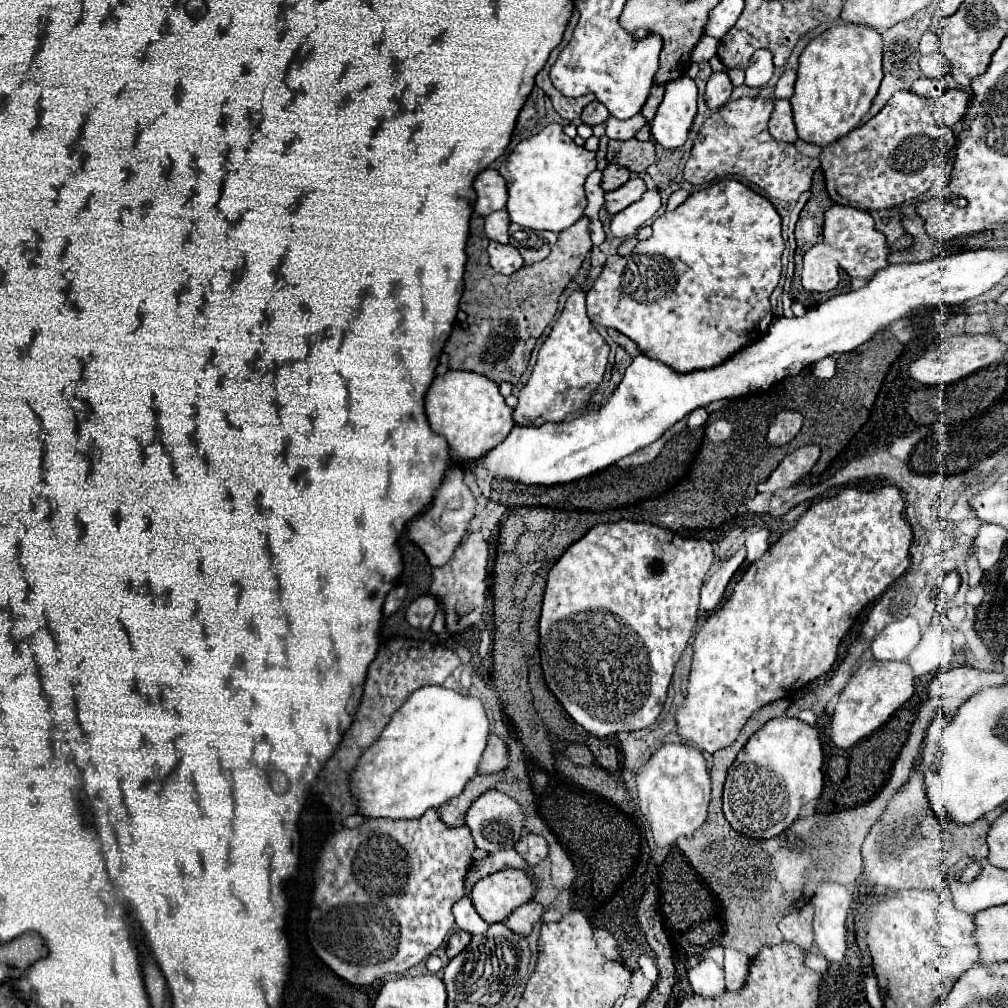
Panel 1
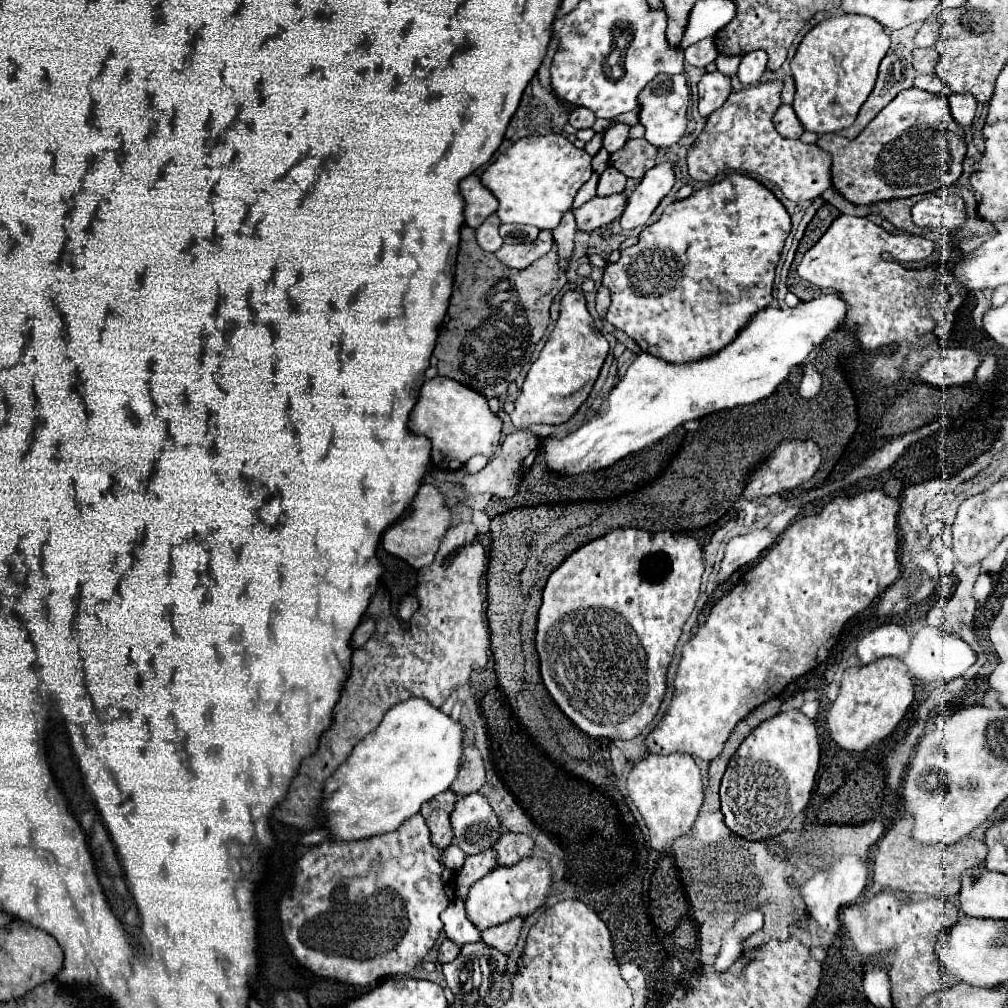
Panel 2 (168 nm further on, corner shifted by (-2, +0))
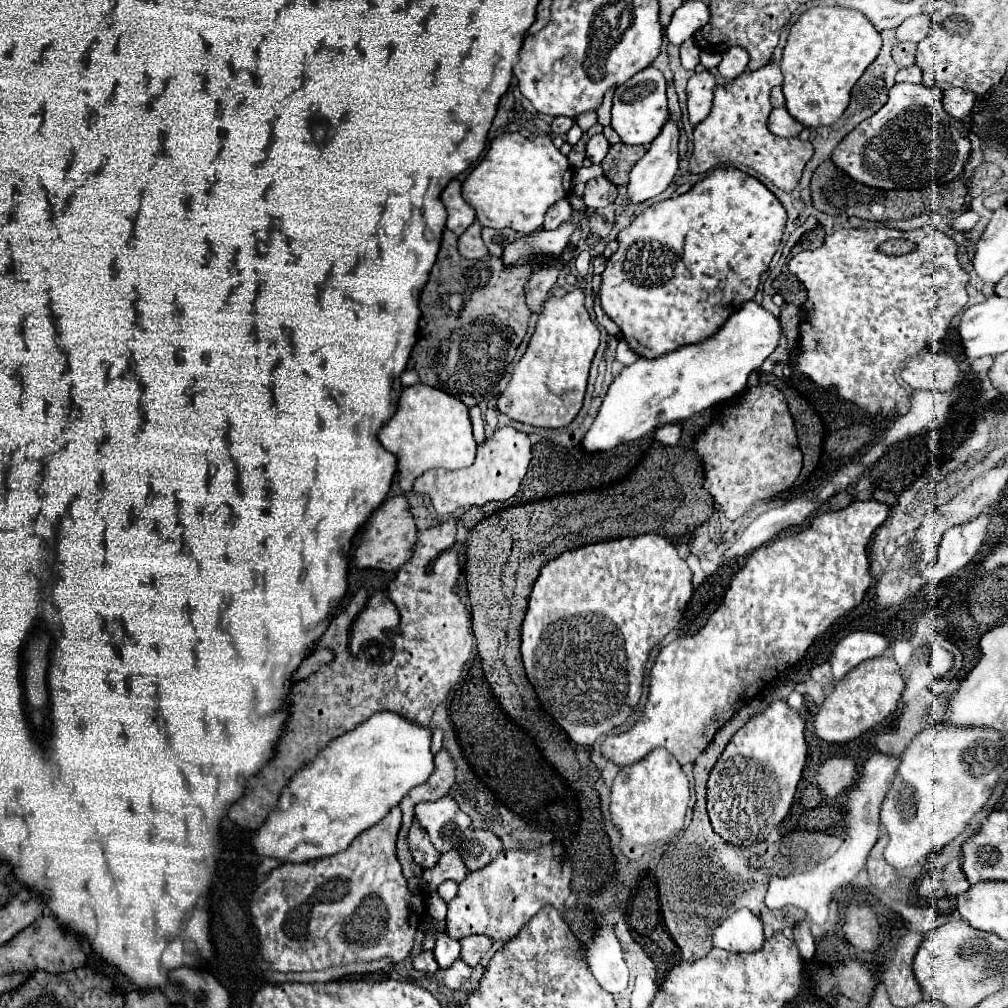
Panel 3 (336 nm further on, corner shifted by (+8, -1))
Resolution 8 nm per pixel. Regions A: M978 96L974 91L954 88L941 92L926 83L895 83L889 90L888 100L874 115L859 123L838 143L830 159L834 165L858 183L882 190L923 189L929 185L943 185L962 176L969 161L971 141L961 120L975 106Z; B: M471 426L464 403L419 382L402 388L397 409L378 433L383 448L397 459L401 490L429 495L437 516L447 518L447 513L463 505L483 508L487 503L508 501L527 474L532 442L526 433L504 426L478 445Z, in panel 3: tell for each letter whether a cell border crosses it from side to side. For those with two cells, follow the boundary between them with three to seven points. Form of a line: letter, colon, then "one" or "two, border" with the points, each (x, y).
A: two, border (942, 92), (941, 101), (944, 109), (951, 116), (960, 120)
B: two, border (477, 444), (471, 464), (453, 470), (442, 467), (429, 468), (413, 482), (412, 491)

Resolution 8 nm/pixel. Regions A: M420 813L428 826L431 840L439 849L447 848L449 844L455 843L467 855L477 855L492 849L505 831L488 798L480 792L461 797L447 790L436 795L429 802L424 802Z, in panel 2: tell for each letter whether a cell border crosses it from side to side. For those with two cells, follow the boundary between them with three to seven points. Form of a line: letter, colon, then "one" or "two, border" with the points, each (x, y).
A: two, border (461, 797), (454, 804), (450, 813), (450, 826), (455, 842)

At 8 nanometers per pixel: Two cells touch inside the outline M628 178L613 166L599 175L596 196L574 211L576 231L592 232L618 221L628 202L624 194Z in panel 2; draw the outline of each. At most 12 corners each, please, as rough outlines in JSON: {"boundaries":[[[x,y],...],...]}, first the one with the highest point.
{"boundaries":[[[613,166],[599,175],[596,195],[624,192],[628,178]],[[595,196],[574,211],[576,231],[618,221],[628,196]]]}

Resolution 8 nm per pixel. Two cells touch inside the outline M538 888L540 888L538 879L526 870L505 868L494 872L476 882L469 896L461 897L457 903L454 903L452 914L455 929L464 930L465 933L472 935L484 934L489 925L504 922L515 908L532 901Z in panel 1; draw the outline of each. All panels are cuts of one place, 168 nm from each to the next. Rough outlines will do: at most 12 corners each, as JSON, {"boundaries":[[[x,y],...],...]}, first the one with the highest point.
{"boundaries":[[[505,868],[476,882],[469,897],[491,925],[532,901],[531,872]],[[468,895],[454,903],[455,929],[472,935],[489,929]]]}

